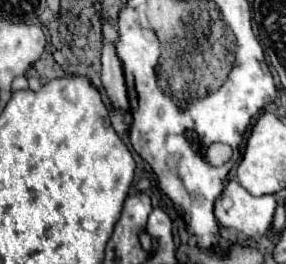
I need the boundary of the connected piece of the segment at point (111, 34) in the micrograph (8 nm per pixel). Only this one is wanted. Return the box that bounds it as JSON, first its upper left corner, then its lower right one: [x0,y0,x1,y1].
[102,20,128,112]

